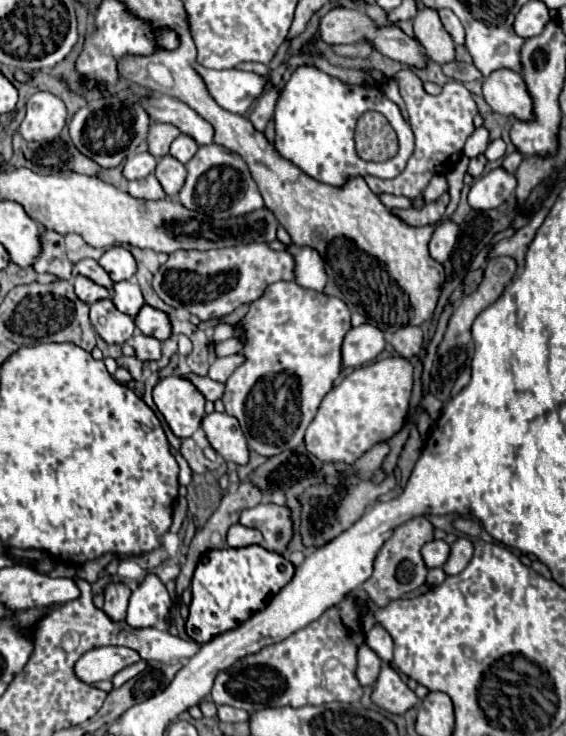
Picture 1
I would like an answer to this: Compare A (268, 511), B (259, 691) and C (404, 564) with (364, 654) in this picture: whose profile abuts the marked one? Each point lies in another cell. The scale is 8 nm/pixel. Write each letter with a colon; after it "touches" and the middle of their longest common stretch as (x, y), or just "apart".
A: apart
B: touches (355, 667)
C: apart

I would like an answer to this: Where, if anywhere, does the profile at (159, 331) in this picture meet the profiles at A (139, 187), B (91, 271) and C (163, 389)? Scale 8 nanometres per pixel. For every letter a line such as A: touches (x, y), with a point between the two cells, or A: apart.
A: apart
B: apart
C: apart

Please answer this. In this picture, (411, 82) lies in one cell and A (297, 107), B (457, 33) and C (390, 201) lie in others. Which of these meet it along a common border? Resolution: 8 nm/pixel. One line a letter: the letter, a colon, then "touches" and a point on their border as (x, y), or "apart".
A: touches (406, 162)
B: apart
C: touches (399, 195)

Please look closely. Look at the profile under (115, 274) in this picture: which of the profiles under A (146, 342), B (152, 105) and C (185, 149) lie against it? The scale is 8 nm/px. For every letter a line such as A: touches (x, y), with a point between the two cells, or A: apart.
A: apart
B: apart
C: apart

